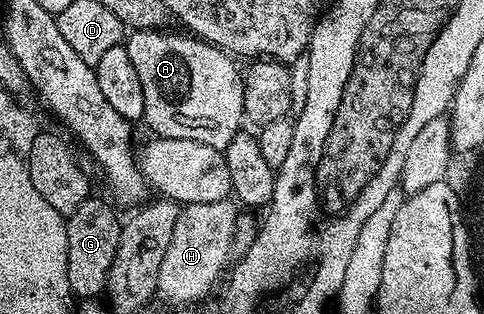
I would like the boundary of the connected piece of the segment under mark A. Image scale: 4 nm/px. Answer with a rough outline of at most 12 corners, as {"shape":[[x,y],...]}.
{"shape":[[184,32],[124,42],[158,137],[223,151],[242,70]]}

